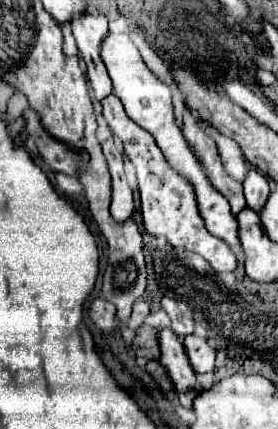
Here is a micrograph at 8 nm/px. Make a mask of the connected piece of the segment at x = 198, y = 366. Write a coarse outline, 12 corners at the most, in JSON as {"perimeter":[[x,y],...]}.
{"perimeter":[[186,335],[184,345],[196,373],[214,371],[216,349]]}

